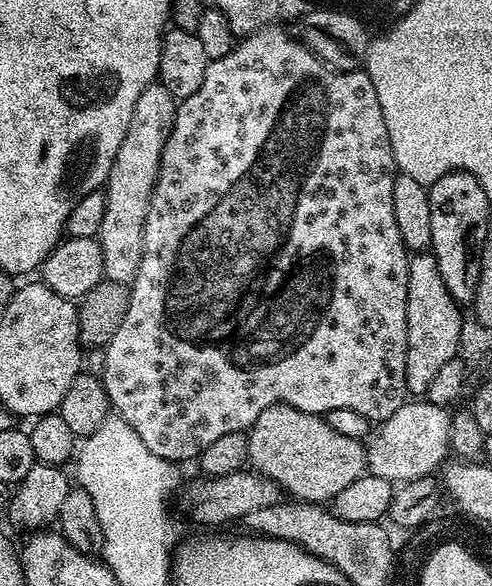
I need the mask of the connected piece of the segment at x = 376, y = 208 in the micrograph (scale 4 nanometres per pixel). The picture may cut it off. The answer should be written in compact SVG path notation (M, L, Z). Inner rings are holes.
M278 26L261 28L252 32L250 36L238 39L231 54L218 60L211 60L207 66L207 74L203 74L203 86L195 90L186 100L177 105L177 117L173 123L171 134L167 138L167 146L163 146L163 158L159 166L157 181L151 194L151 202L145 219L143 230L143 258L139 262L139 274L133 279L129 289L129 305L127 314L123 314L123 323L119 330L115 330L115 338L106 344L103 349L105 365L99 371L112 411L124 418L127 426L143 438L143 446L151 450L151 454L159 454L159 458L167 458L174 462L189 460L198 455L200 449L205 448L215 438L223 438L223 434L245 432L253 427L253 423L272 404L290 404L304 412L324 414L331 410L355 410L363 414L371 422L380 422L391 418L395 410L399 410L407 403L407 389L405 386L405 363L407 362L407 282L409 281L409 257L411 255L403 242L403 234L399 234L399 222L395 222L395 206L393 205L393 178L395 165L393 151L387 134L387 122L383 122L383 110L379 106L379 98L375 94L375 86L371 82L369 73L364 70L358 72L332 72L313 52L308 52L301 44L289 40L289 36Z

